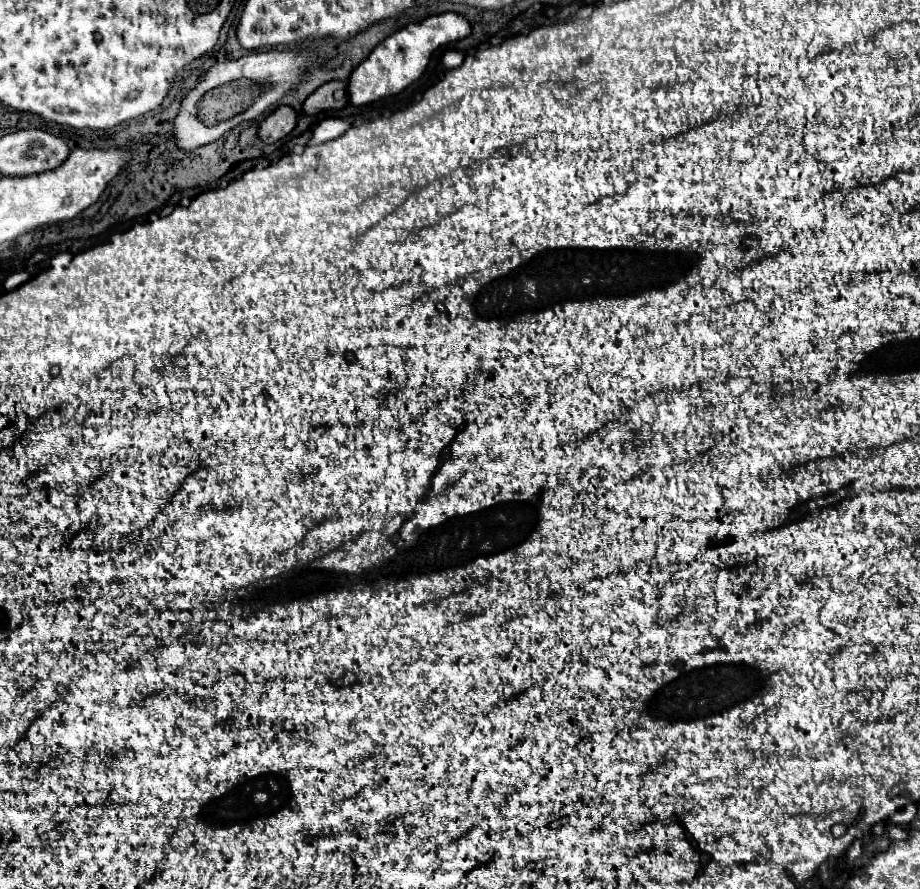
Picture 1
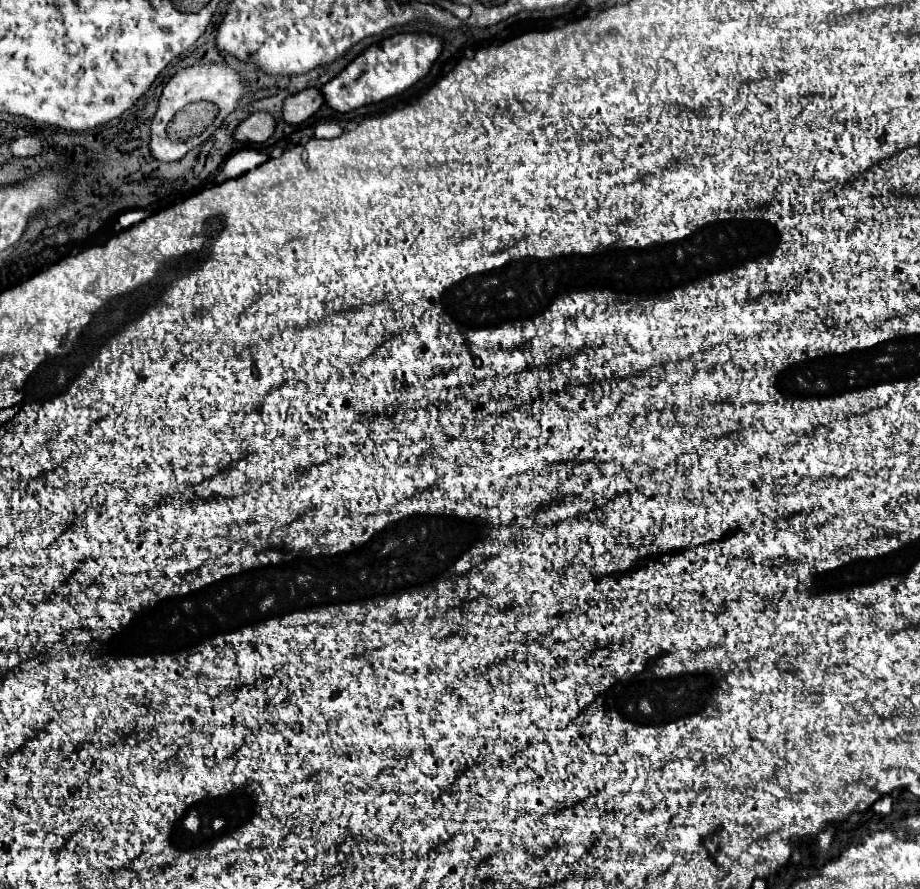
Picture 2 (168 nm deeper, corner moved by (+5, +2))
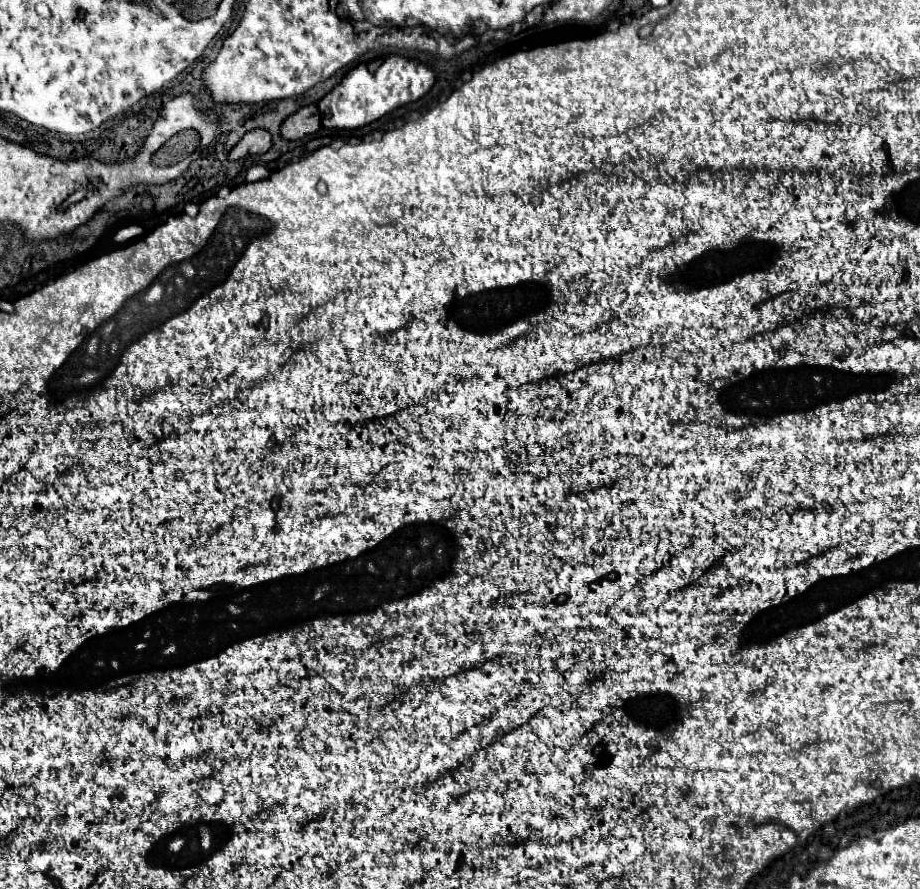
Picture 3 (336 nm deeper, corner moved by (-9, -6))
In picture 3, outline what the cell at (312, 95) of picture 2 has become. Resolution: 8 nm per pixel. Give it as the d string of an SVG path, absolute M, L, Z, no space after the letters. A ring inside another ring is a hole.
M309 104L303 106L301 110L297 110L295 114L291 114L283 126L281 126L281 136L287 140L297 140L303 138L307 134L313 134L321 128L321 114L317 104Z

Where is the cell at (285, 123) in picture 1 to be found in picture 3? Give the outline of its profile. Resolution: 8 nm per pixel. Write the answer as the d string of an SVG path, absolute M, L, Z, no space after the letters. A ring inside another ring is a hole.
M257 128L247 132L239 144L229 152L229 160L239 160L251 154L265 154L273 146L273 138L265 128Z

